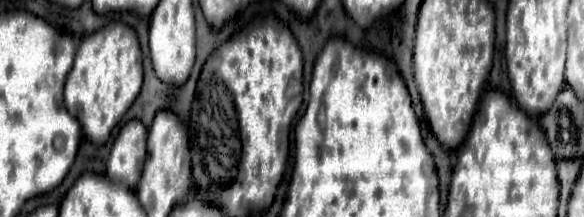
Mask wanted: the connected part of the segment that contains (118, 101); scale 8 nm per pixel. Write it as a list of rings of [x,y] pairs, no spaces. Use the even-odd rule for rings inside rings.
[[[108,23],[102,31],[96,31],[80,41],[76,59],[74,59],[74,67],[66,79],[64,105],[66,105],[68,113],[72,113],[72,117],[76,117],[80,121],[86,139],[96,145],[104,145],[108,141],[112,129],[120,123],[124,113],[136,101],[140,87],[142,87],[142,53],[140,53],[138,37],[124,23]]]

